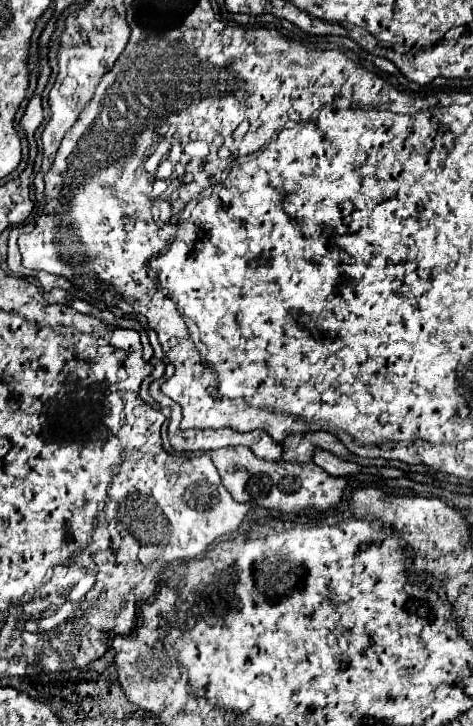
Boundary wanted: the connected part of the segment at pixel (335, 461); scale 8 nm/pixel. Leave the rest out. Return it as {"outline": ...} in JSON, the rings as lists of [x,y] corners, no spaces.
{"outline":[[[317,448],[317,452],[313,454],[313,462],[317,466],[321,466],[325,472],[333,474],[333,476],[349,476],[349,474],[359,472],[357,464],[347,462],[347,460],[341,460],[335,454],[331,454],[327,450],[321,450],[321,448]]]}

